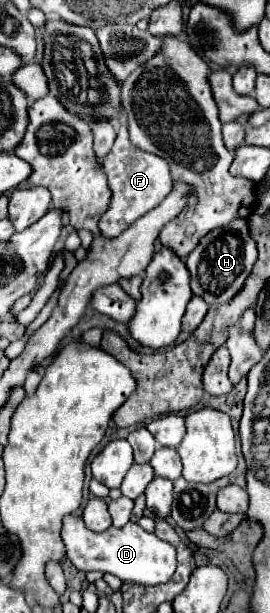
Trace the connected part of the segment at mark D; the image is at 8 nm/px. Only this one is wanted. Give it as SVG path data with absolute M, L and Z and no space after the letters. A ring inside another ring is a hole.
M66 515L62 527L62 541L66 547L66 557L80 571L112 573L122 581L132 581L146 587L170 581L176 571L176 549L132 521L126 523L122 529L110 527L102 533L94 533L84 525L82 517Z

